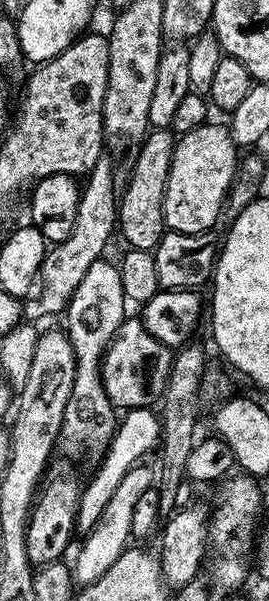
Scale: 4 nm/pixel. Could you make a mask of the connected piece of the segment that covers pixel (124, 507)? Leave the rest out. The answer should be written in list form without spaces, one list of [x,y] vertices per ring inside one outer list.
[[[137,464],[130,468],[130,472],[126,472],[114,496],[110,496],[110,504],[106,504],[102,516],[92,525],[92,529],[83,535],[84,543],[76,554],[76,566],[74,565],[74,578],[77,583],[87,584],[98,580],[122,556],[124,550],[129,548],[130,539],[133,537],[131,520],[134,515],[134,506],[142,493],[157,485],[157,467],[144,465],[148,464]]]

